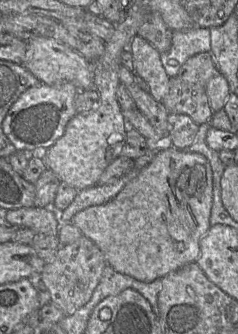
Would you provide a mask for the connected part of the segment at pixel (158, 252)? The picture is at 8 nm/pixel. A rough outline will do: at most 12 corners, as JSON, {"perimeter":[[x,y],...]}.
{"perimeter":[[161,149],[72,223],[143,282],[196,262],[207,158]]}

